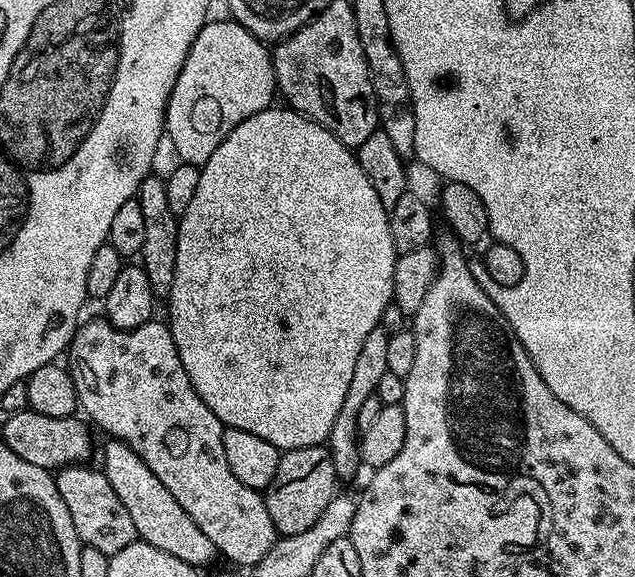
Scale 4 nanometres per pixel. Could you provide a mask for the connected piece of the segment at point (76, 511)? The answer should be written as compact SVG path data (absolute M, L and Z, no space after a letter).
M86 463L65 465L63 469L57 470L54 482L60 491L60 499L64 499L68 507L68 515L72 515L76 535L83 545L96 547L96 551L104 551L106 557L112 558L138 540L138 532L124 503L120 503L116 491L112 491L112 483L108 483L101 468L90 467Z

